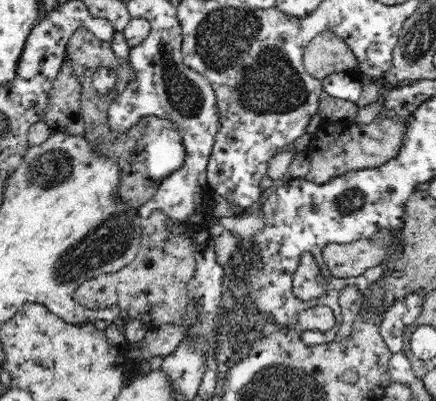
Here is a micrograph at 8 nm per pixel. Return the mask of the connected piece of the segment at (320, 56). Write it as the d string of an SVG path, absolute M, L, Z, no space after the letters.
M326 30L316 34L302 49L302 65L314 79L322 80L334 72L355 72L358 61L340 36Z

